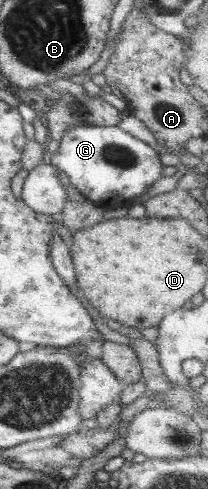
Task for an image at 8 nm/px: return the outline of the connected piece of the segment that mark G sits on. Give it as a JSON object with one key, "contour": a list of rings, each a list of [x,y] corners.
{"contour":[[[79,125],[69,127],[63,133],[59,150],[53,154],[51,164],[67,176],[70,184],[75,186],[75,189],[85,199],[108,211],[115,210],[117,207],[128,208],[147,197],[147,192],[163,178],[164,166],[161,164],[159,155],[158,150],[154,150],[153,147],[123,131],[118,126]]]}

